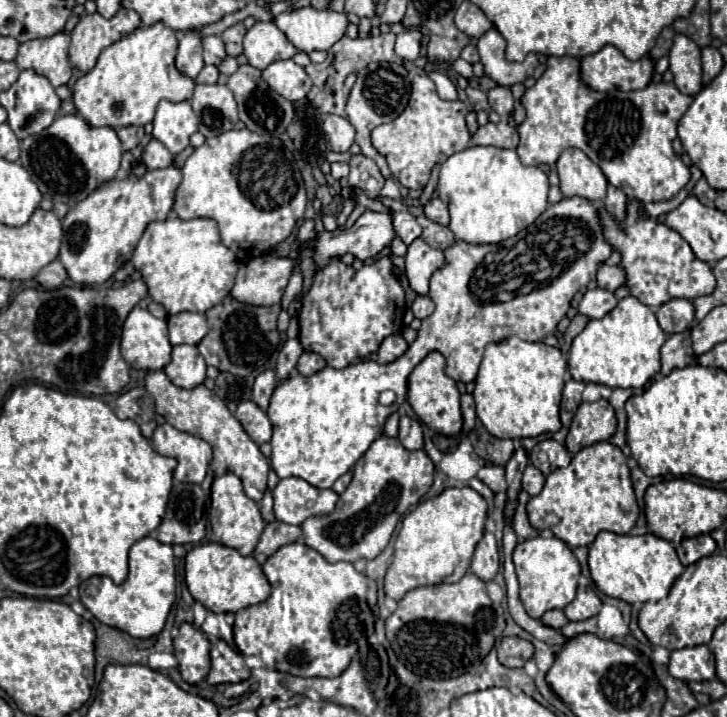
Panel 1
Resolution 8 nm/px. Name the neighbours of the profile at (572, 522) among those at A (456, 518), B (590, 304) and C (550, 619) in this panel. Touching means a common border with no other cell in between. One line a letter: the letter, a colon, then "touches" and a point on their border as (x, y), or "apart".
A: apart
B: apart
C: apart

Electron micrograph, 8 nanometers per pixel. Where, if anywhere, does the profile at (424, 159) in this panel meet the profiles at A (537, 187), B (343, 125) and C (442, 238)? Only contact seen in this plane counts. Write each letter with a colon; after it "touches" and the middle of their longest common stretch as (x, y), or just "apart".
A: touches (456, 152)
B: apart
C: apart

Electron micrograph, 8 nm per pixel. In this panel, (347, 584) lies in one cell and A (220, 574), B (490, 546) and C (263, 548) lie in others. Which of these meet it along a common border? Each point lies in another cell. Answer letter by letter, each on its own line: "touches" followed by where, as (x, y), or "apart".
A: touches (265, 598)
B: apart
C: touches (279, 548)

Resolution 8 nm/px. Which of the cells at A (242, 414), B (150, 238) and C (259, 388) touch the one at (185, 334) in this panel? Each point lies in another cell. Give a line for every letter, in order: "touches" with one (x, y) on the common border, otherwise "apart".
A: apart
B: touches (187, 311)
C: apart

